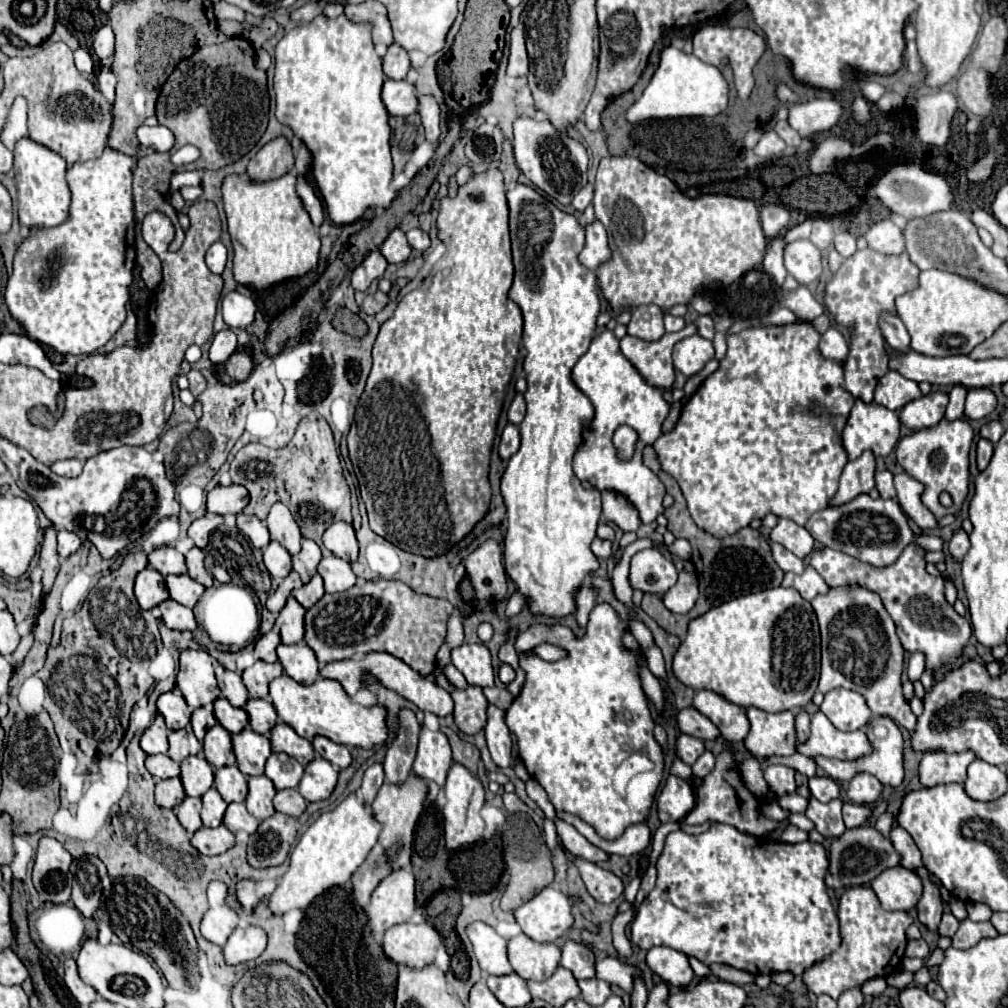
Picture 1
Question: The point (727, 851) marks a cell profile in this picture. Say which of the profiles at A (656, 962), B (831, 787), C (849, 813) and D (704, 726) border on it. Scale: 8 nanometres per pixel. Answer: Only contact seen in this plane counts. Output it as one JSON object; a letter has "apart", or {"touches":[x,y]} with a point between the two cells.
{"A":{"touches":[669,946]},"B":"apart","C":"apart","D":"apart"}

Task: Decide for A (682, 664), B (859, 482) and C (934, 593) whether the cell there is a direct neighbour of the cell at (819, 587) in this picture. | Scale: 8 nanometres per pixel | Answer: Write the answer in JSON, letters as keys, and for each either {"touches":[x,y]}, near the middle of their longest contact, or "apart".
{"A":{"touches":[800,594]},"B":"apart","C":{"touches":[819,574]}}

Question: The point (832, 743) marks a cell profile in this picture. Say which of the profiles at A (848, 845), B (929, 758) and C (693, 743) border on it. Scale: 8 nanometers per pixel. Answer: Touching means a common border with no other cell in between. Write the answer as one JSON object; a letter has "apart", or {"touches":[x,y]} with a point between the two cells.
{"A":"apart","B":"apart","C":"apart"}

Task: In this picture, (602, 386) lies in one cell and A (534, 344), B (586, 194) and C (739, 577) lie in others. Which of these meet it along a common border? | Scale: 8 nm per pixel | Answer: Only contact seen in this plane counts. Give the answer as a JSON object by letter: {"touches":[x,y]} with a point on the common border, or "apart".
{"A":{"touches":[591,418]},"B":"apart","C":{"touches":[650,468]}}

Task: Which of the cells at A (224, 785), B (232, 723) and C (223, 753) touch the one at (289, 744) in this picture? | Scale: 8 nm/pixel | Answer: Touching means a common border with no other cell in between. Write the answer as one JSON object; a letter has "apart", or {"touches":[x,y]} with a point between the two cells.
{"A":"apart","B":"apart","C":"apart"}

